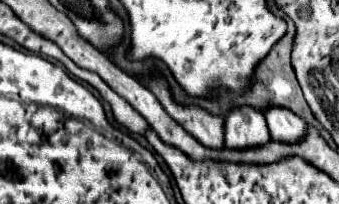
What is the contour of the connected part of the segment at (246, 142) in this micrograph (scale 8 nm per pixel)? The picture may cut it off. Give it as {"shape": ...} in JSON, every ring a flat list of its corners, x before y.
{"shape":[[249,106,233,110,225,116,225,142,233,150,247,150,271,142,263,114]]}

